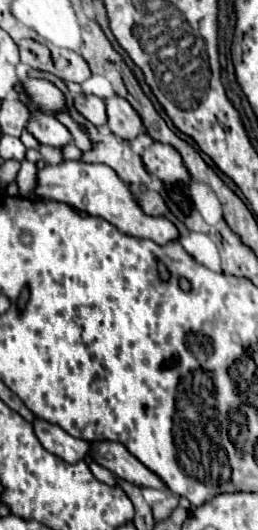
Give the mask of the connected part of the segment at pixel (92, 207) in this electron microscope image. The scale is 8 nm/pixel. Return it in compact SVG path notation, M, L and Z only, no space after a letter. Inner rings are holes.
M63 161L59 165L45 165L43 169L37 171L37 179L35 179L35 189L33 193L43 199L43 201L59 201L59 203L67 203L87 215L93 217L101 217L105 221L109 221L111 225L115 225L121 233L131 235L131 237L139 237L139 239L153 239L159 245L165 245L167 241L177 239L177 227L167 221L165 217L151 217L145 215L137 201L133 199L133 193L129 191L127 183L123 183L117 173L113 169L109 169L107 165L99 165L99 163L83 163L83 161Z

